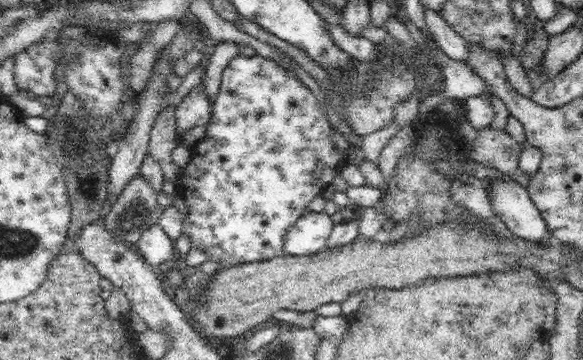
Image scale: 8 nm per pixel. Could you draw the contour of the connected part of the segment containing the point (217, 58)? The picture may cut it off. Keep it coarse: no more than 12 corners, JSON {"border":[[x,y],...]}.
{"border":[[222,42],[210,56],[204,86],[212,114],[224,70],[248,48],[244,42]]}

